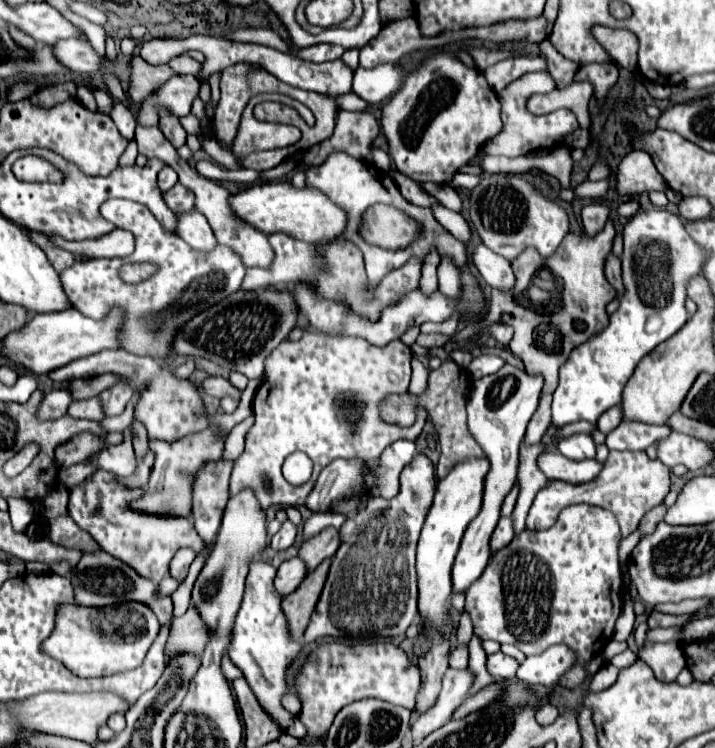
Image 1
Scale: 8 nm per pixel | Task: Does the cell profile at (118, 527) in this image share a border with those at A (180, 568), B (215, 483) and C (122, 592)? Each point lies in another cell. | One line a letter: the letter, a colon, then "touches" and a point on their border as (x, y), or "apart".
A: touches (176, 552)
B: touches (198, 532)
C: touches (129, 566)

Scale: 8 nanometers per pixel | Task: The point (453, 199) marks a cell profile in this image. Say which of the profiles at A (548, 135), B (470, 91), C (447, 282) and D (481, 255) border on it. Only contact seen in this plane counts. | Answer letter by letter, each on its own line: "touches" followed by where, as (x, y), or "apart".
A: apart
B: touches (434, 183)
C: apart
D: apart

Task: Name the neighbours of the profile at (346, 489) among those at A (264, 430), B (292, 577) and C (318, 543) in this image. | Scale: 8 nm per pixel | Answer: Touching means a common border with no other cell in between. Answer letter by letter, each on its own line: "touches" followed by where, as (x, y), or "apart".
A: touches (327, 465)
B: apart
C: apart

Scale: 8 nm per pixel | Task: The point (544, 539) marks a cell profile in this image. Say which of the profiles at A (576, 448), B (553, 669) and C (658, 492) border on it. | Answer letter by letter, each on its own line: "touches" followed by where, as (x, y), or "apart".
A: apart
B: touches (568, 647)
C: touches (581, 503)

